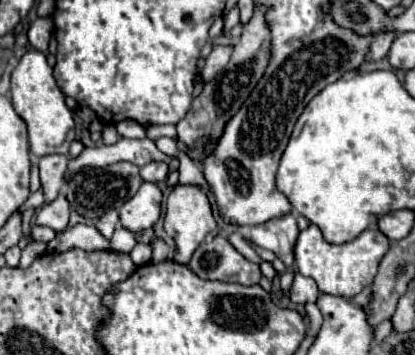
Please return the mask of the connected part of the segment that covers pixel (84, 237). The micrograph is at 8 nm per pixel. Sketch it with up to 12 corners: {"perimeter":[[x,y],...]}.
{"perimeter":[[77,224],[55,232],[49,252],[105,250],[109,240],[95,226]]}

